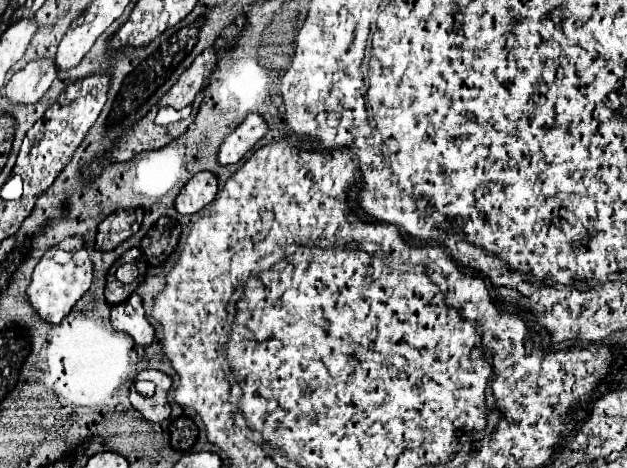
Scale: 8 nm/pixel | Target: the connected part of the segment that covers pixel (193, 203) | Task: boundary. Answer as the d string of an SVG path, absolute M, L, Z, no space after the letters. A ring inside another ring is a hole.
M202 170L186 182L186 186L180 190L174 206L180 214L196 214L198 210L206 208L214 200L216 190L218 190L216 174Z

